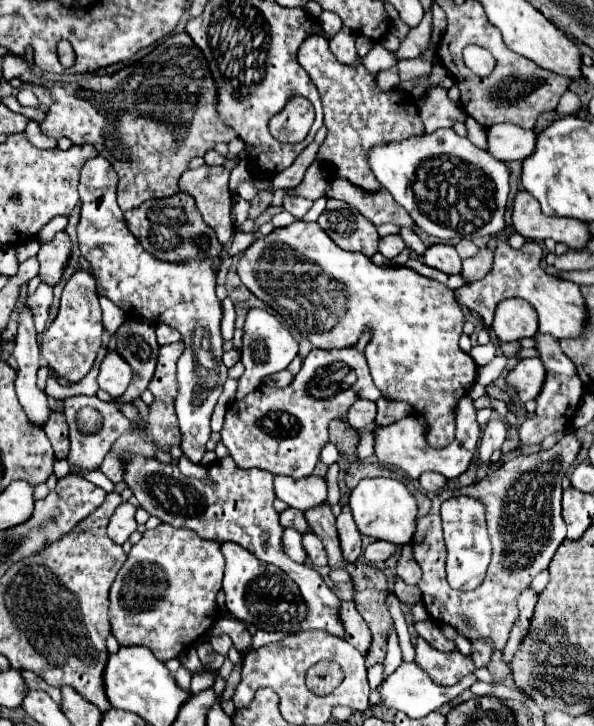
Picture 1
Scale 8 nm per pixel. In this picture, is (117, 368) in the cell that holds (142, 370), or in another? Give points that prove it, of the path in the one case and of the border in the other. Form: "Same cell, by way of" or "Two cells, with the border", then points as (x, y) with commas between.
Two cells, with the border (115, 351), (121, 357), (123, 357), (123, 359), (132, 367), (133, 370), (133, 376), (130, 380), (128, 389), (119, 400)

